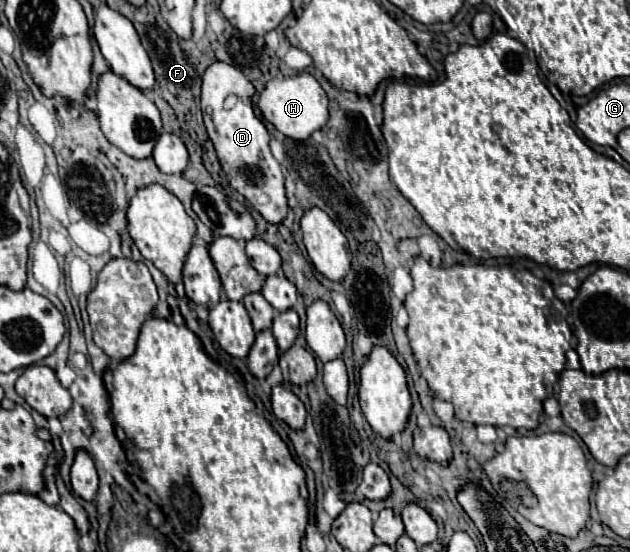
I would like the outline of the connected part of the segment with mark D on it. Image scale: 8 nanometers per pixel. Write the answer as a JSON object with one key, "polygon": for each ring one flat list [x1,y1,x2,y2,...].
{"polygon":[[215,61,205,69,201,111,203,121,217,151,219,163,229,179,229,185,239,191,269,223,281,223,287,215,287,197,283,187,283,173,269,149,269,133,263,121,255,115,251,97,253,83,233,65]]}

